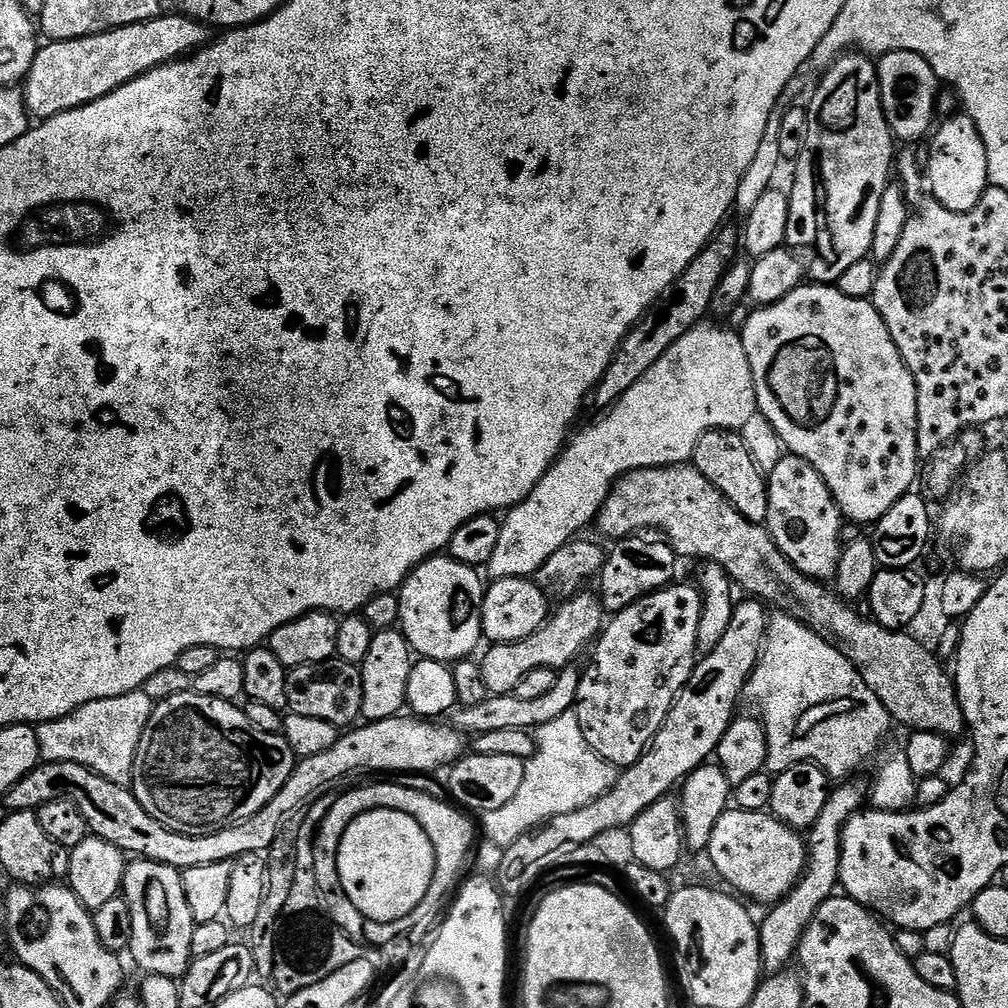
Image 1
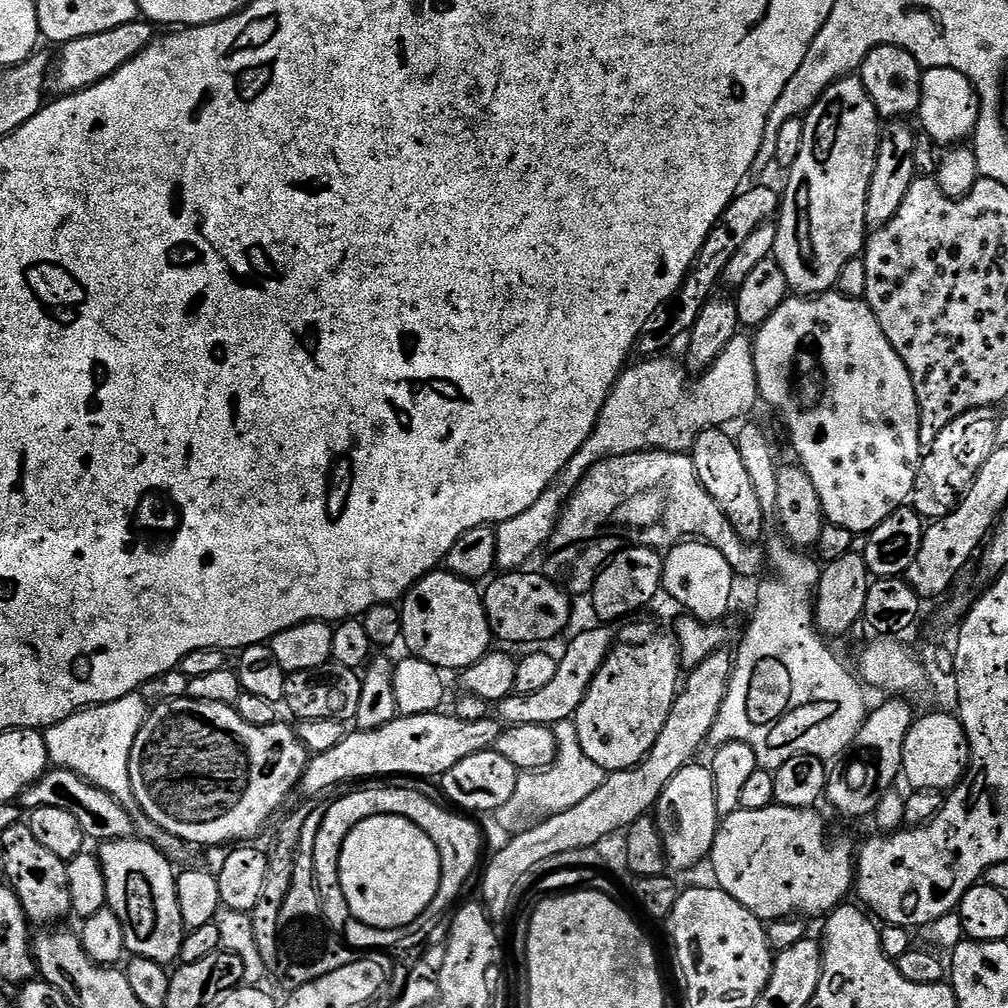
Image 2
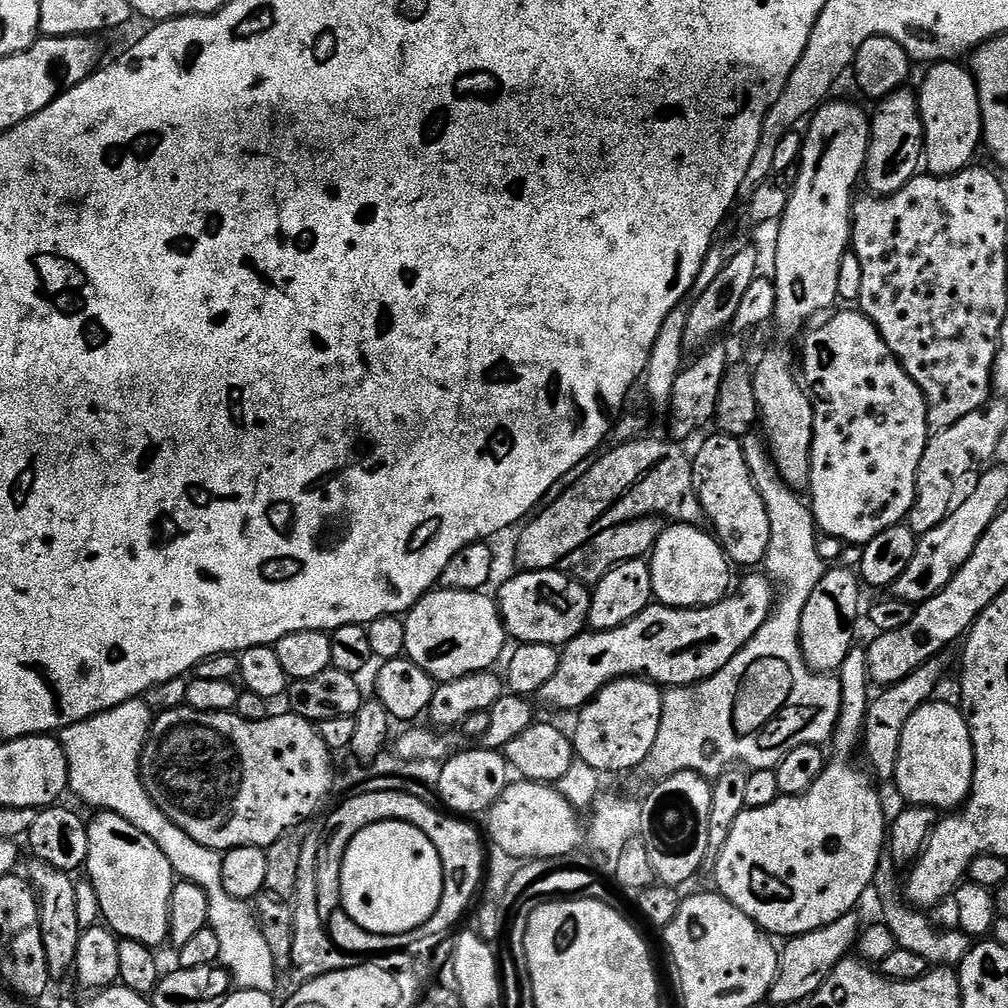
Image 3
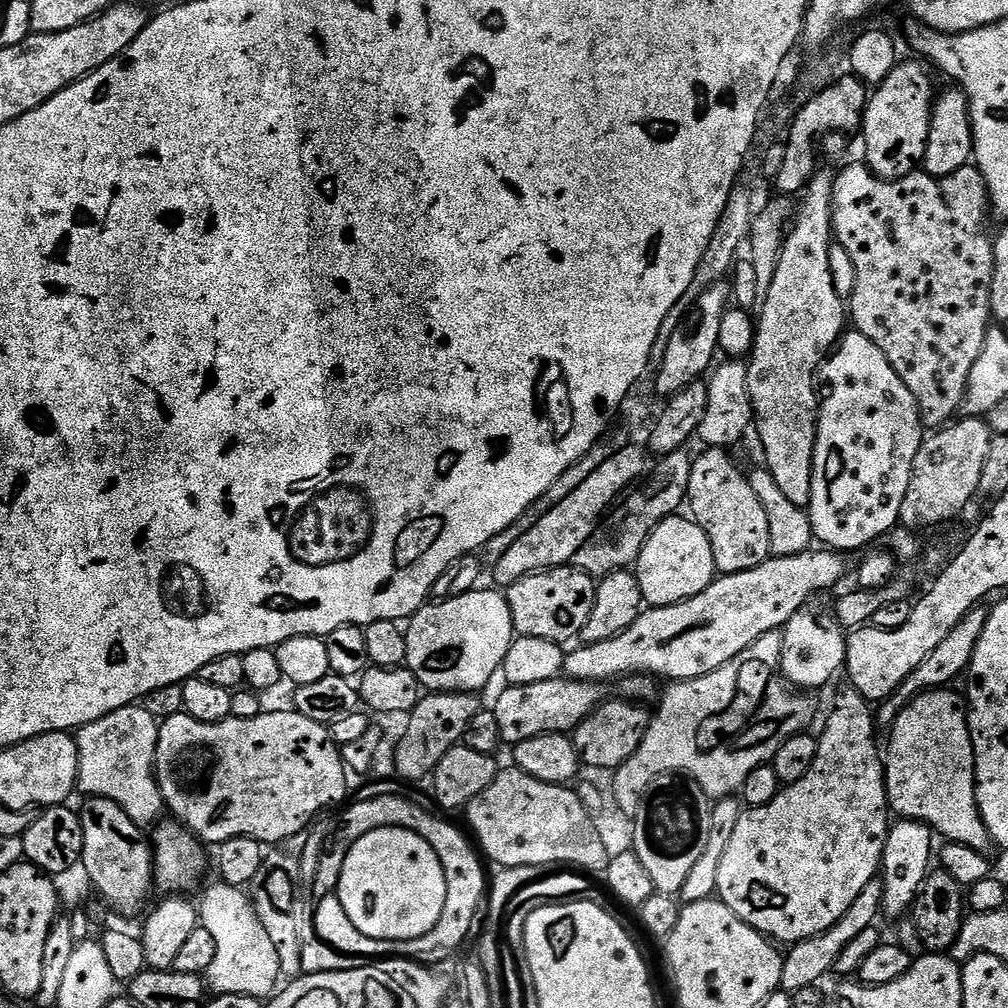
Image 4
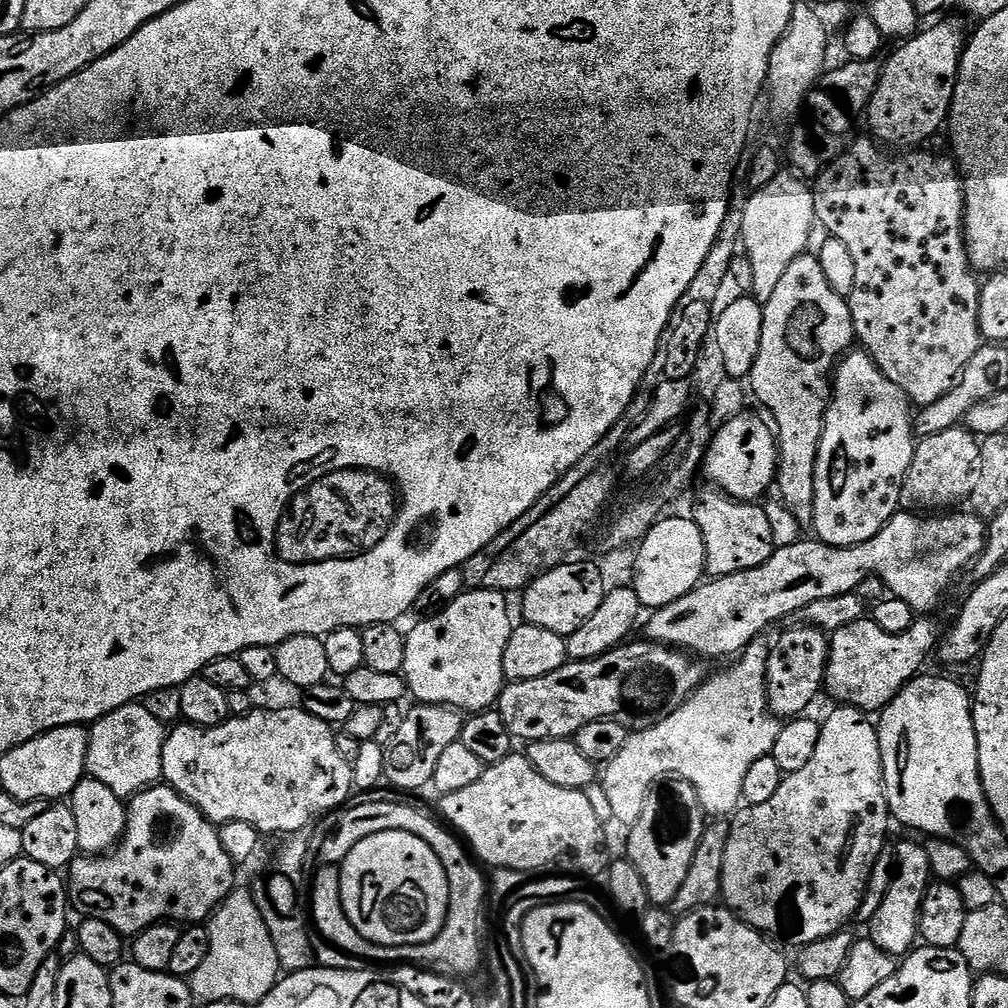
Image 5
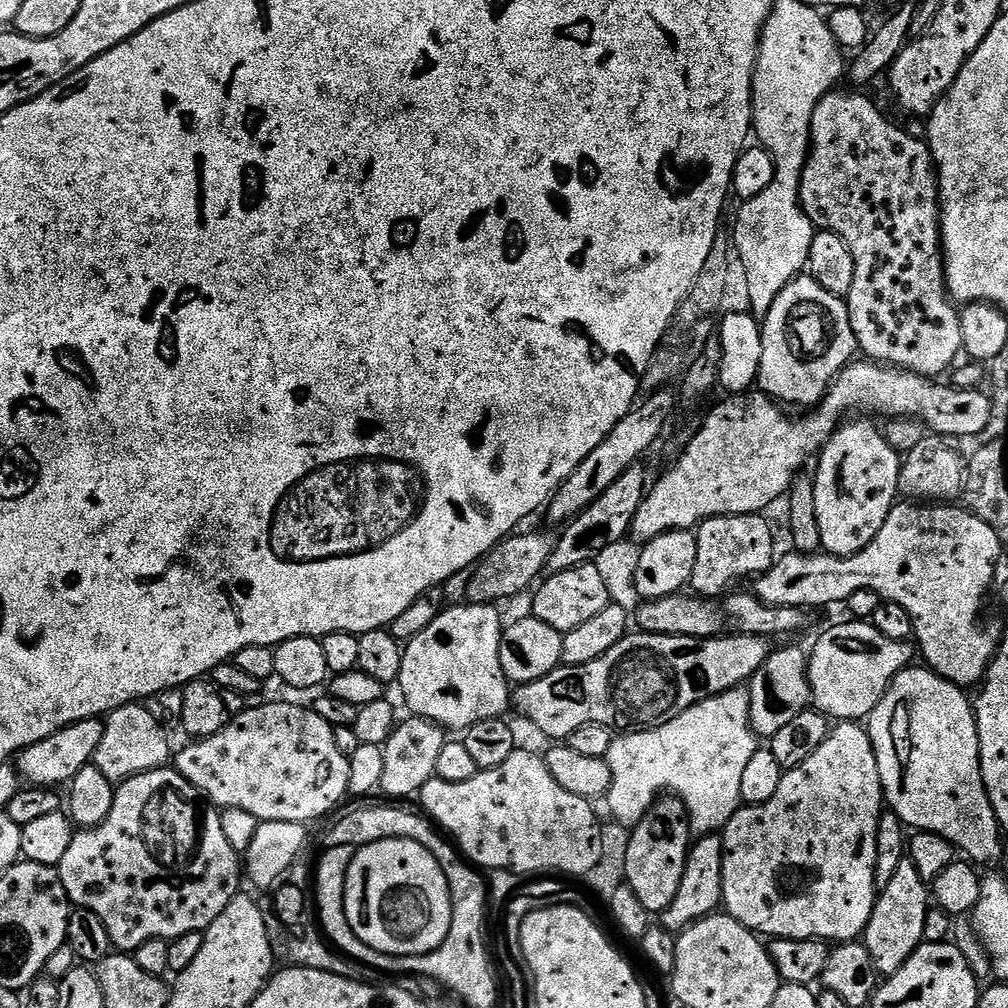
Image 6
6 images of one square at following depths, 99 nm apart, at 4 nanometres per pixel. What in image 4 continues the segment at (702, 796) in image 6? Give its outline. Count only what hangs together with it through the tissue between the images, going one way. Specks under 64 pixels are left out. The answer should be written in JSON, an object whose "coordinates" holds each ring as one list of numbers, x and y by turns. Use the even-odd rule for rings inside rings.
{"coordinates":[[779,631,762,634,758,642,742,650,742,654,718,670,702,678,673,683,669,687,672,689,663,693,640,749,621,768,615,769,613,798,624,814,635,817,650,781,669,774,683,774,696,780,713,801,731,797,743,789,746,778,750,778,750,770,769,763,791,736,799,736,807,729,804,727,812,720,811,702,804,697,807,695,794,690,783,675,778,674,783,641,784,637]]}

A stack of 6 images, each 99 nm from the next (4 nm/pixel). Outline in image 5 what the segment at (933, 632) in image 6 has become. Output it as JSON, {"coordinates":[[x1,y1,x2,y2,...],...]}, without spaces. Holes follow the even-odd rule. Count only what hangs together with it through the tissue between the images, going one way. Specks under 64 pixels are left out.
{"coordinates":[[900,510,890,518,890,522,886,522,886,526,882,526,882,530,878,530,878,534,874,534,874,538,849,548,835,548,819,538,801,538,790,546,776,548,772,557,762,562,762,566,701,582,690,594,678,598,678,602,655,609,649,615,652,617,648,620,647,639,654,644,681,649,697,658,732,655,735,657,753,640,763,637,763,632,775,620,787,621,795,612,802,610,802,606,810,606,810,602,855,592,856,587,867,576,879,578,887,586,889,593,895,599,910,605,913,612,932,614,928,612,939,606,940,599,948,588,948,580,954,579,964,567,965,571,984,550,985,521,971,511,960,511,964,510,952,510,947,514,917,514]]}

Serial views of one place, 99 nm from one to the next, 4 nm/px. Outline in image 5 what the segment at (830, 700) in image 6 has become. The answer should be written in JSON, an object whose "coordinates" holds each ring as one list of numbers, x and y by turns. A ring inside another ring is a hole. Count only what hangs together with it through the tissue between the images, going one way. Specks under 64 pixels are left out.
{"coordinates":[[870,618,859,620,850,626,842,626,842,630,831,633,828,641,828,665,824,671,826,692,836,699,837,705,859,708,860,711,869,714,883,712,886,705,902,691,909,680,915,680,921,675,923,668,920,667,927,662,931,652,933,655,937,647,938,632,936,636,936,628,928,620,931,619,917,618,910,626,910,630,906,630,906,634,901,636,886,634,886,630,879,628]]}

